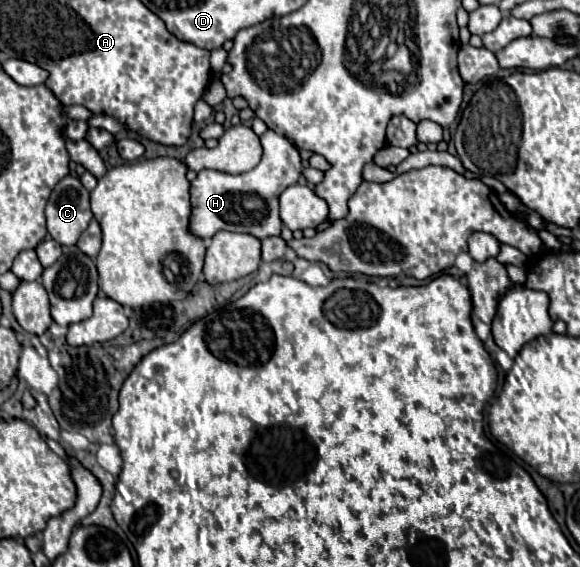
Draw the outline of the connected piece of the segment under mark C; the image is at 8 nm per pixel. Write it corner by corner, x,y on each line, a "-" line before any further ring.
65,176
53,188
47,202
47,230
63,246
73,246
93,218
89,208
89,190
75,176

